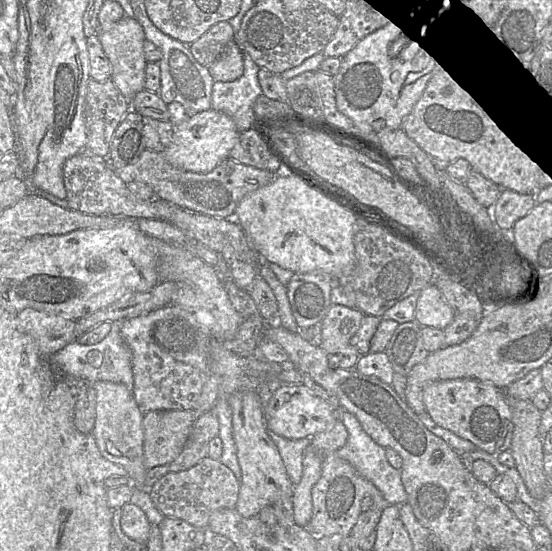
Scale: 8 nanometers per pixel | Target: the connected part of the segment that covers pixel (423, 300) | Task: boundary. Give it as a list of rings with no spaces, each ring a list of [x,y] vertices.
[[[431,283],[420,291],[415,308],[415,321],[421,327],[444,330],[453,318],[453,309],[434,284]]]

